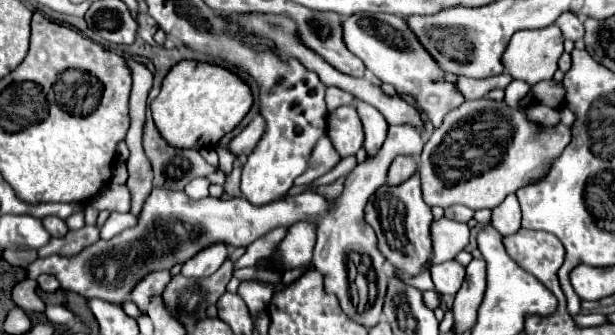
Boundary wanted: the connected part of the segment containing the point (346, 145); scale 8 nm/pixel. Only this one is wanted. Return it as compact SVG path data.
M351 104L329 114L329 138L341 158L357 154L357 150L363 146L363 128Z

